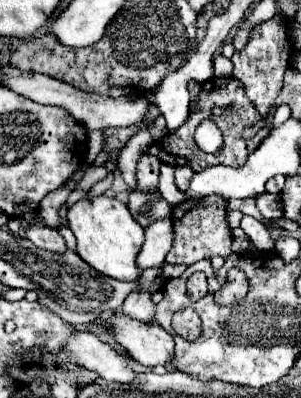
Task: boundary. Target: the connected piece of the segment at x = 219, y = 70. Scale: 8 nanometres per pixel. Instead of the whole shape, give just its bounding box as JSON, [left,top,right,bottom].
[214,55,232,77]

